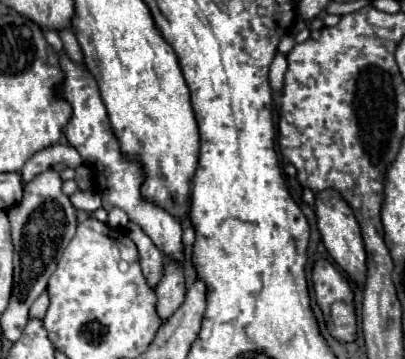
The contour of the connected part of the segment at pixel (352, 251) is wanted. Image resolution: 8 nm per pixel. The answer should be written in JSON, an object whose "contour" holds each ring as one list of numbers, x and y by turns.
{"contour":[[324,190,316,196,316,216,318,216,318,228,322,234,322,242,328,250,328,254,350,276,350,280,356,282,358,288,364,288,364,284,366,284,366,250,364,250,358,220,354,218,350,206,344,202,344,198,336,190]]}

